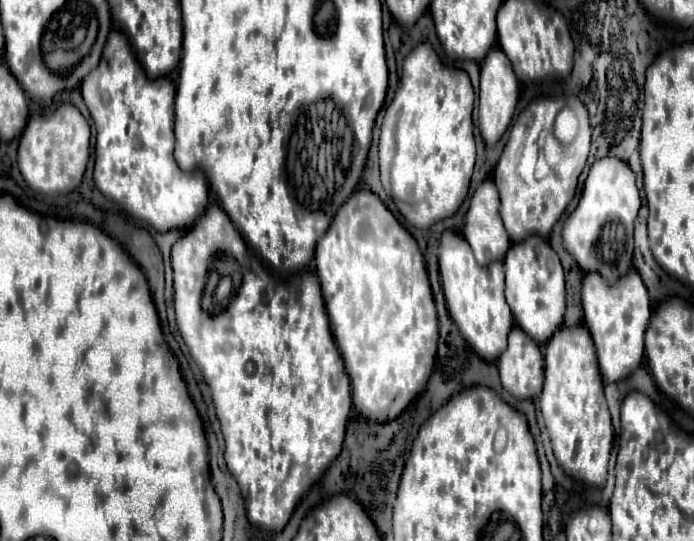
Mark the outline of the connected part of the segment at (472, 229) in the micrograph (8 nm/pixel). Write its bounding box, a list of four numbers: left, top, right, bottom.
[462,180,510,266]

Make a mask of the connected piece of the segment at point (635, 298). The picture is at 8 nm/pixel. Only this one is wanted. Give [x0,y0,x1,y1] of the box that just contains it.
[582,270,652,382]

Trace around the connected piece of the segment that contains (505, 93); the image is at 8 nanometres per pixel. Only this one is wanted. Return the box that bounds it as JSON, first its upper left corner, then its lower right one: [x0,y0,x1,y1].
[478,48,518,146]

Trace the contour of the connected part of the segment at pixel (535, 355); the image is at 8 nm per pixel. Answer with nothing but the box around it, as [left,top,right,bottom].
[498,326,544,400]

